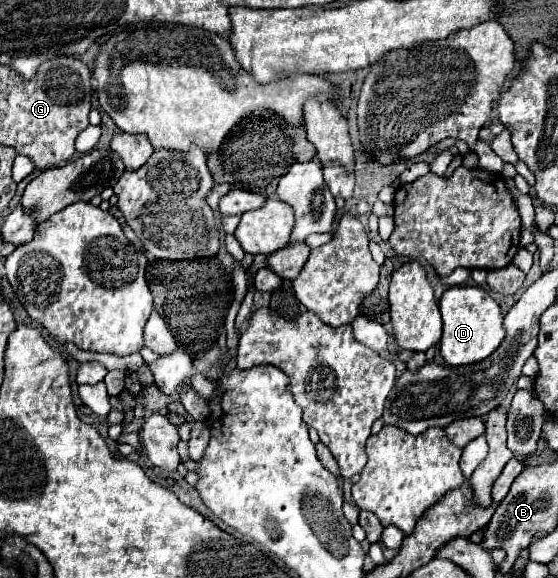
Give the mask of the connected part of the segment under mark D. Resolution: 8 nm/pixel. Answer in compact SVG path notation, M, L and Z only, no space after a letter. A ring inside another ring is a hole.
M453 286L449 288L441 302L443 316L443 336L441 336L441 356L449 366L475 364L491 356L505 338L503 314L499 304L481 286Z

